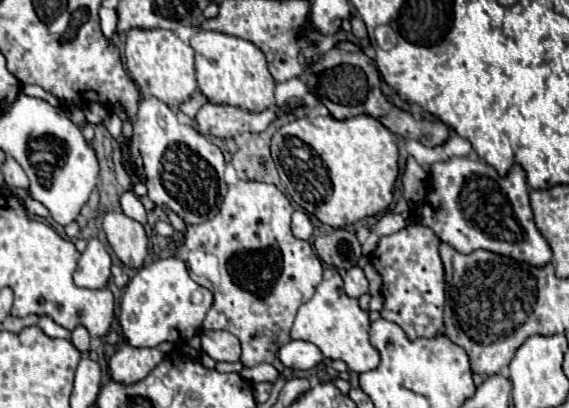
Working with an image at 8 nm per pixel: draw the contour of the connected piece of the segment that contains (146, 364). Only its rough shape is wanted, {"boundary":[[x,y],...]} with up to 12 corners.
{"boundary":[[123,342],[109,360],[111,380],[143,380],[173,344],[143,350]]}

